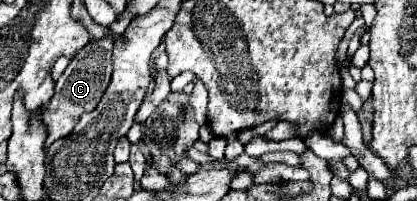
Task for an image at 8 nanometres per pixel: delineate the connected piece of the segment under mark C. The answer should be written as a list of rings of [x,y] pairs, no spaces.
[[[101,39],[101,41],[89,41],[69,63],[69,67],[65,69],[65,73],[59,77],[59,81],[55,83],[55,95],[53,99],[45,105],[43,109],[43,123],[47,127],[47,141],[45,147],[49,147],[53,141],[69,135],[73,131],[73,127],[77,125],[77,119],[87,113],[93,111],[97,107],[97,103],[101,101],[101,95],[105,93],[105,87],[111,79],[111,49],[113,49],[113,39]]]

